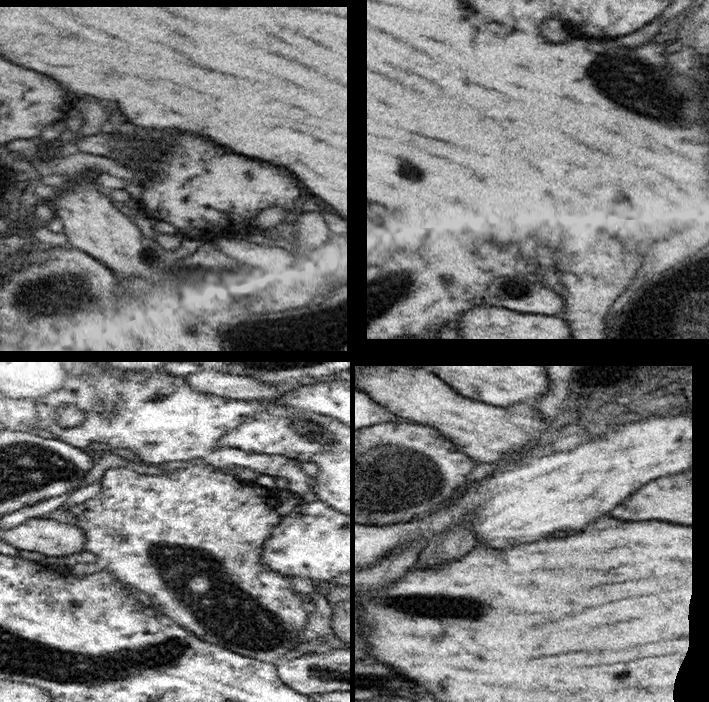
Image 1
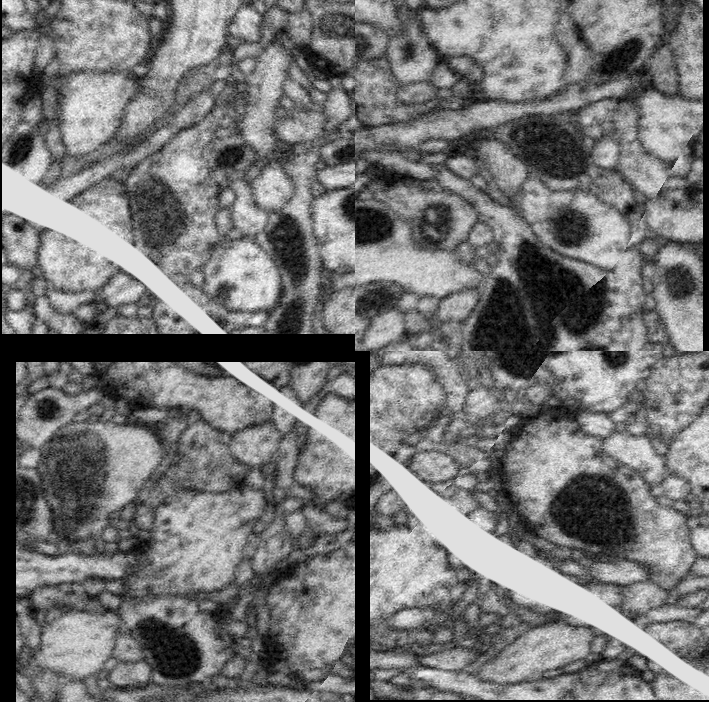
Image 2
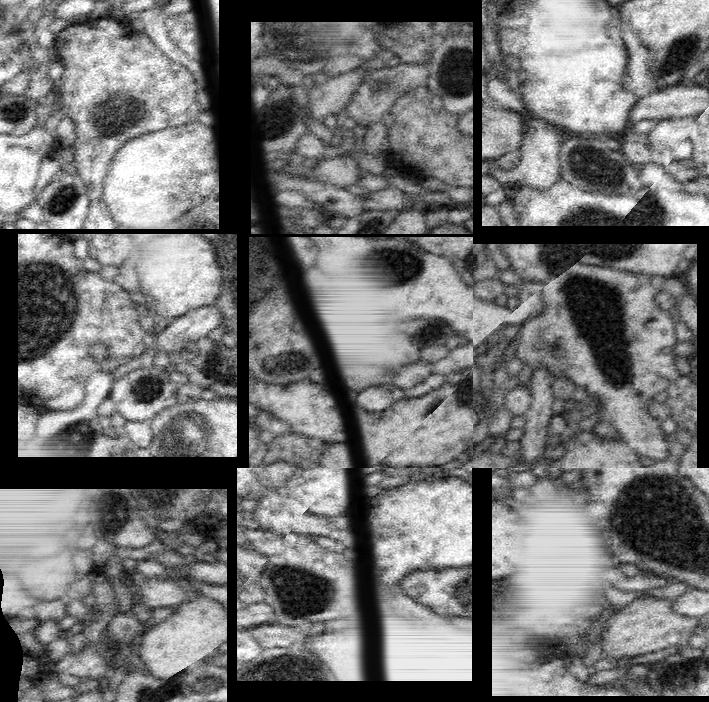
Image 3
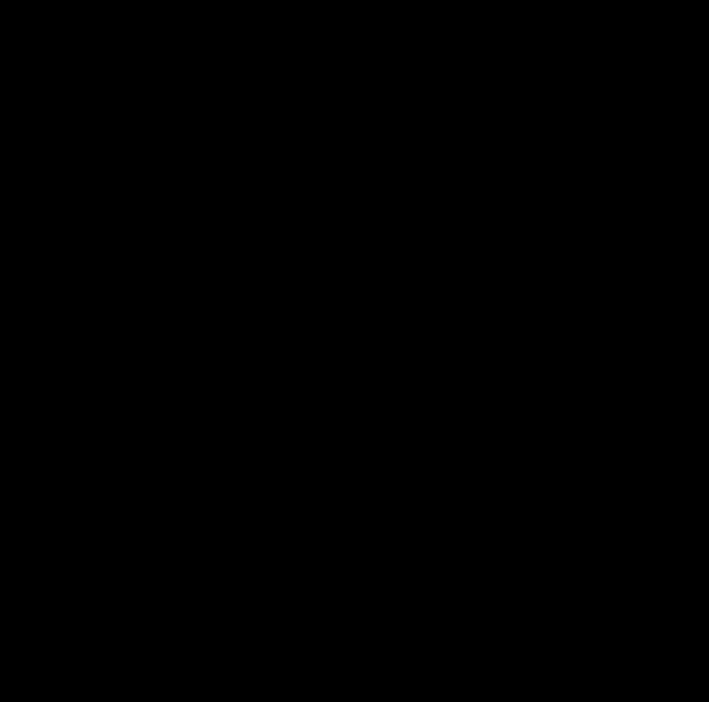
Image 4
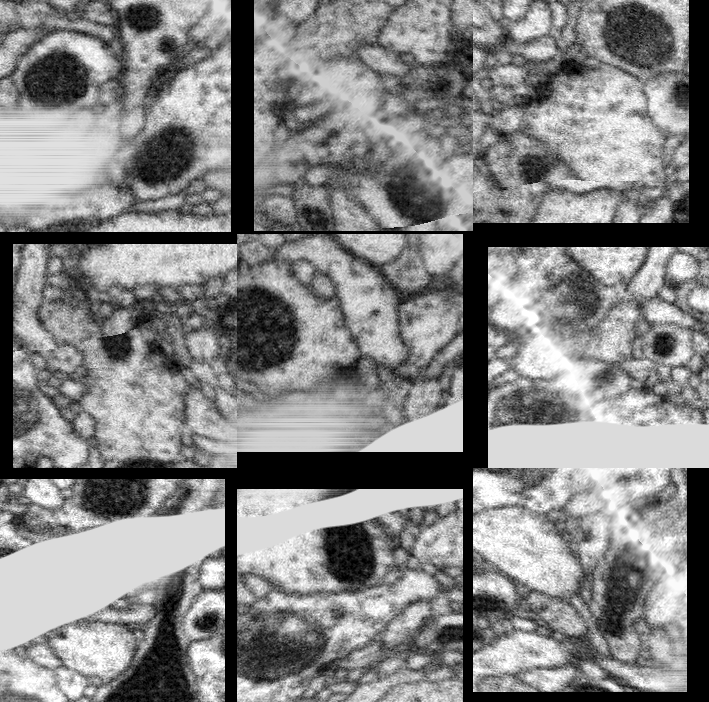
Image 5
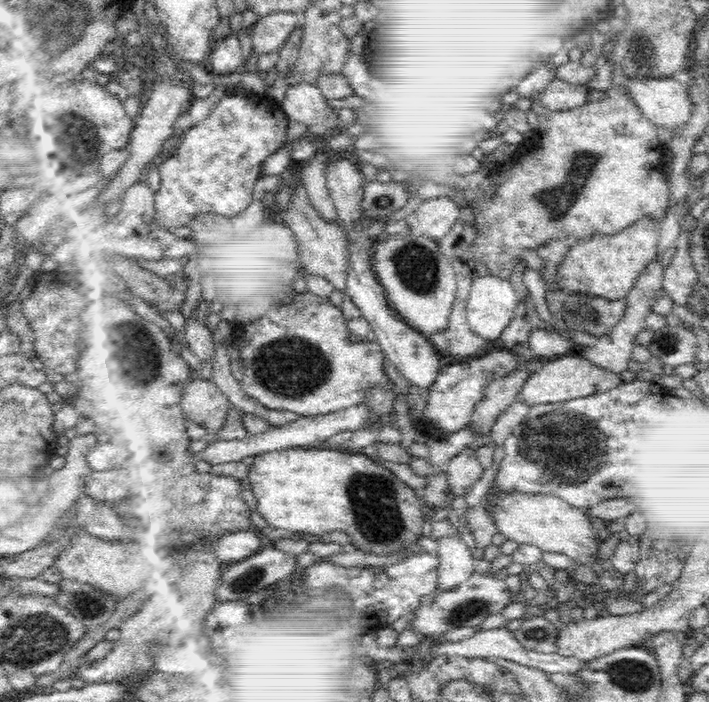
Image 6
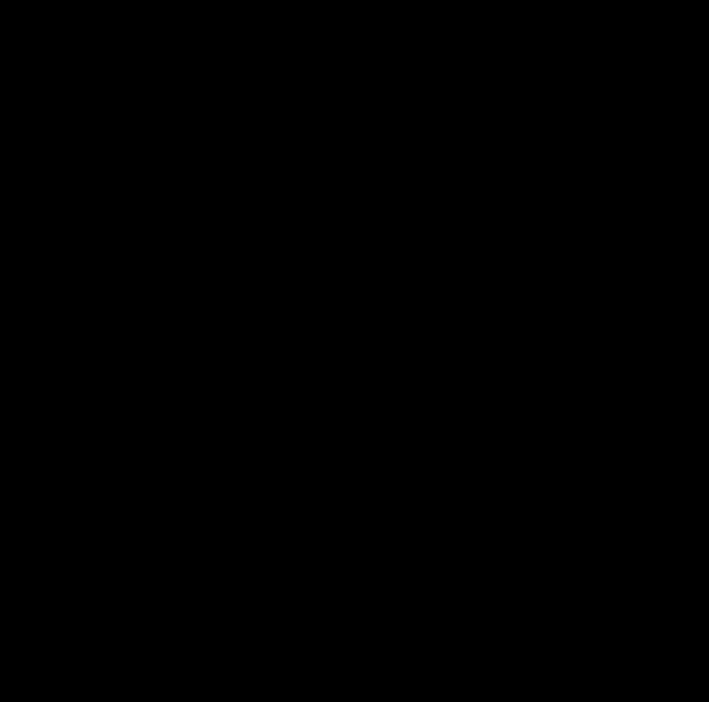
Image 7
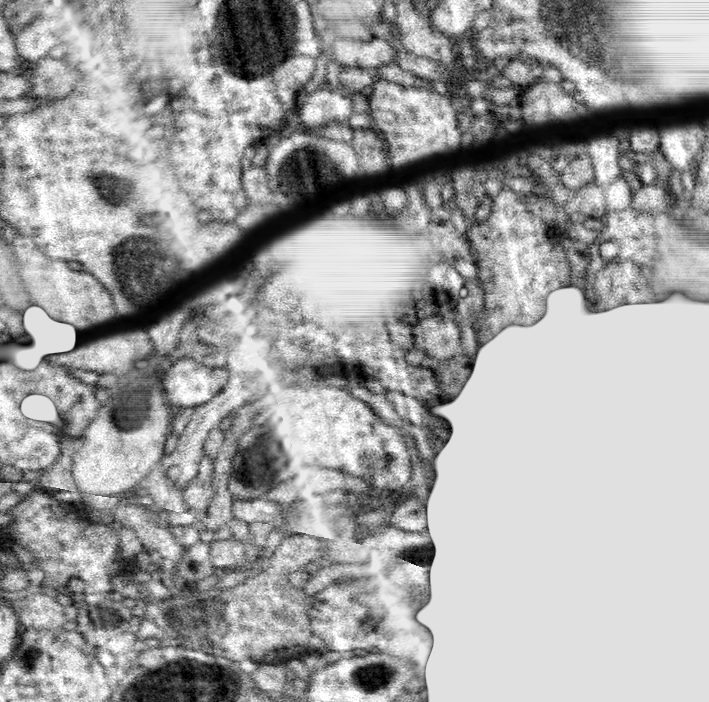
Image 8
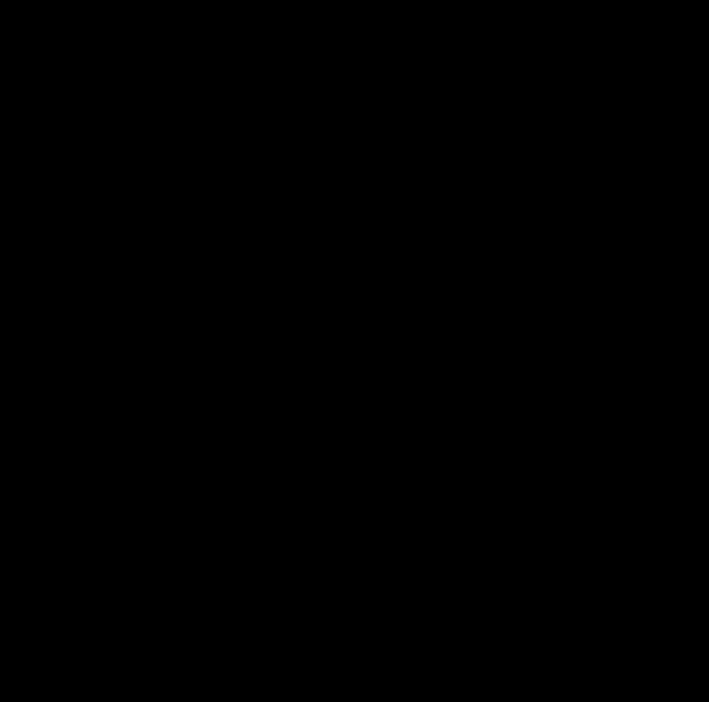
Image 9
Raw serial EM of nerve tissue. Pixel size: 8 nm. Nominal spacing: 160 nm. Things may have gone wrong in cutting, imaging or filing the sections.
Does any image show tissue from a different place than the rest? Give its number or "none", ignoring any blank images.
1

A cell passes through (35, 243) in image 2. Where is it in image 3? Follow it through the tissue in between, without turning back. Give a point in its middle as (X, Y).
(110, 247)

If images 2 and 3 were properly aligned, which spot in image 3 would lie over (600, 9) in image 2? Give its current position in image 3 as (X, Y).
(642, 32)

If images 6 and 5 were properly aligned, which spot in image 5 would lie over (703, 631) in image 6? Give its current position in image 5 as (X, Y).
(664, 655)

